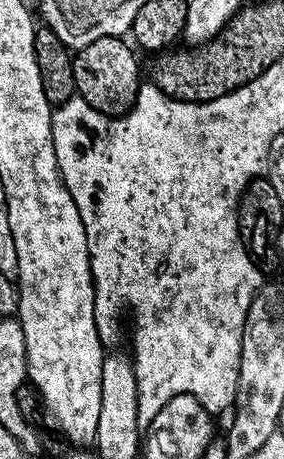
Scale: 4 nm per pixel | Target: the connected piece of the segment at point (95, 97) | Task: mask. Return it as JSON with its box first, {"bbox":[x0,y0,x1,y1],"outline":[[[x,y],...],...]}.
{"bbox":[72,35,142,117],"outline":[[[119,35],[98,37],[98,41],[90,41],[90,45],[79,48],[72,57],[76,95],[84,98],[94,109],[113,117],[127,114],[142,91],[137,52],[124,42]]]}

